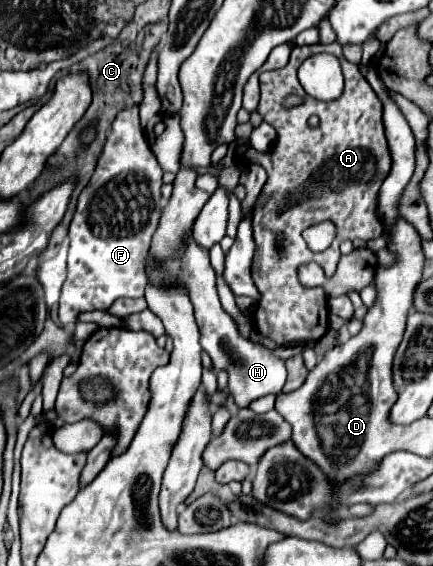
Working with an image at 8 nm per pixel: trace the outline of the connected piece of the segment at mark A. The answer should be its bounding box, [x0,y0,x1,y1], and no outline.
[239,43,391,345]

